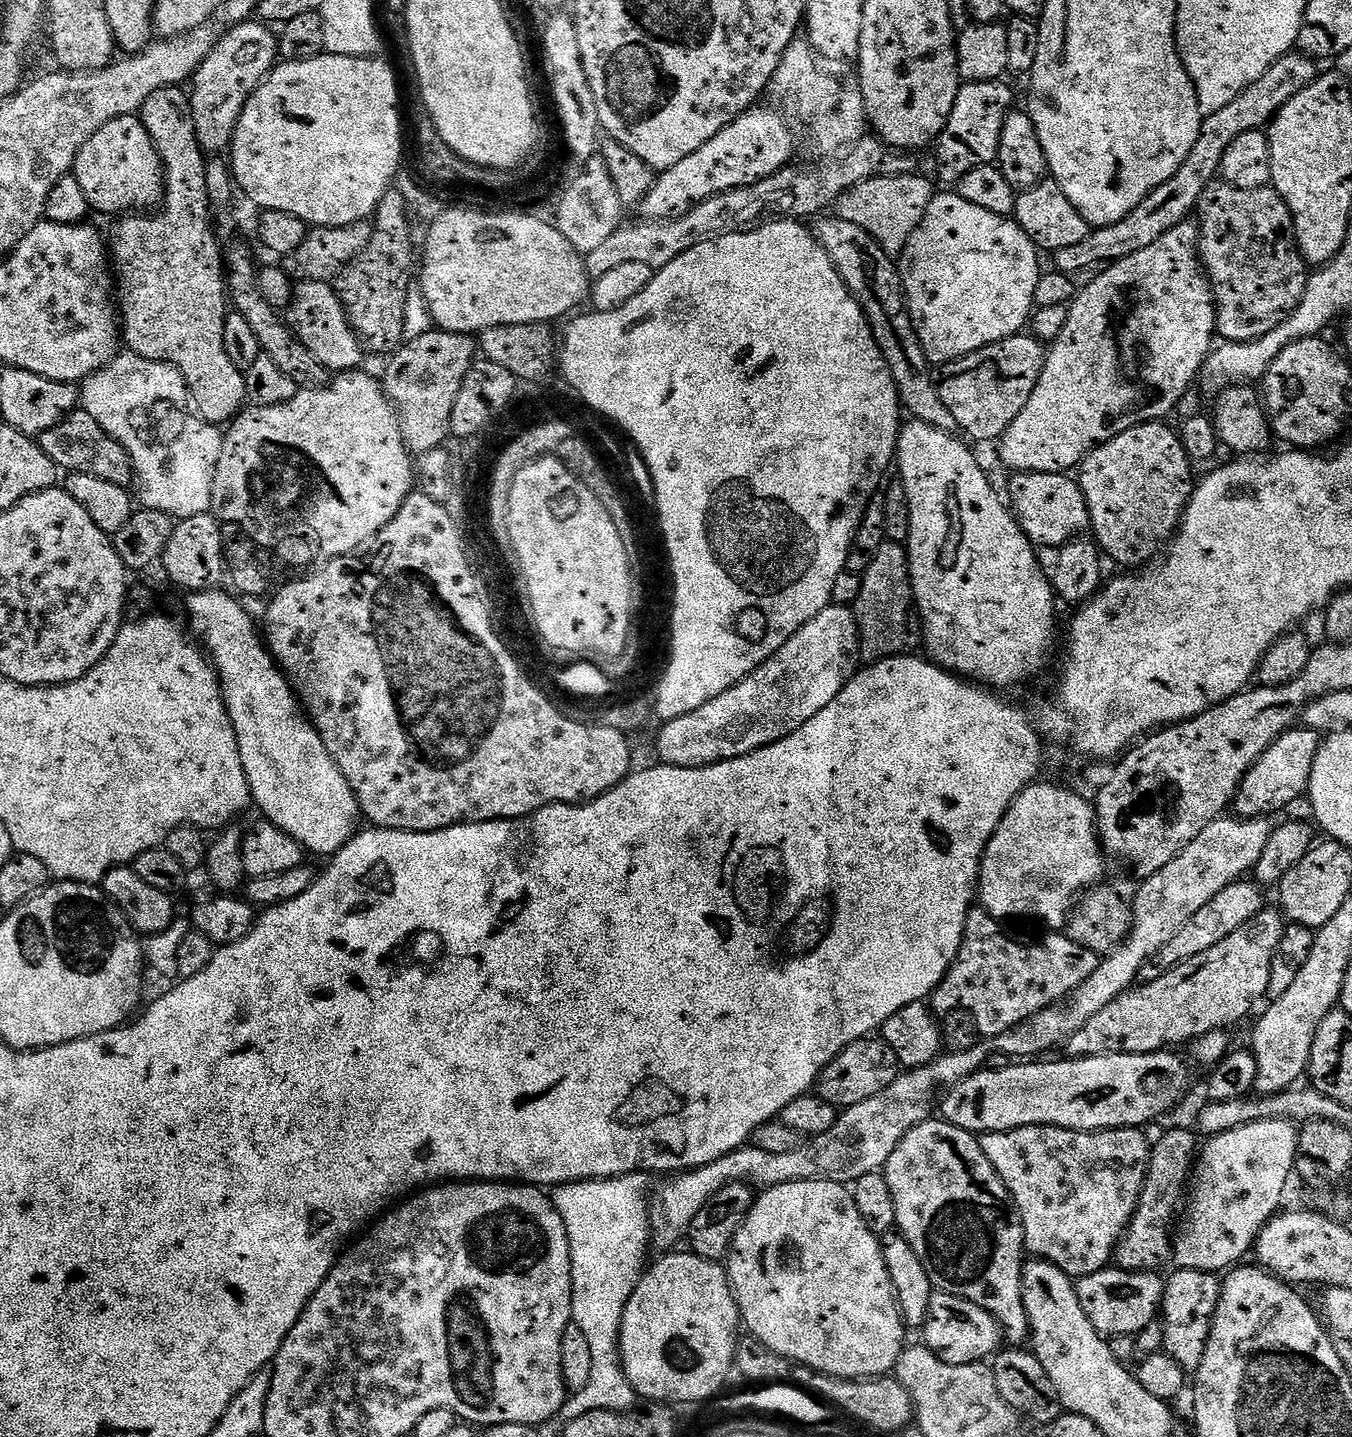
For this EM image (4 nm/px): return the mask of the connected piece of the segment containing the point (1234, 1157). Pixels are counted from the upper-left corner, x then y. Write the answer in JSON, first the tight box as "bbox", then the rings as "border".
{"bbox":[1174,1120,1299,1273],"border":[[[1256,1120],[1233,1131],[1226,1131],[1201,1147],[1190,1177],[1190,1191],[1186,1196],[1188,1213],[1178,1224],[1174,1236],[1174,1264],[1177,1269],[1189,1268],[1199,1272],[1223,1273],[1241,1263],[1244,1255],[1253,1251],[1256,1237],[1265,1224],[1281,1211],[1288,1179],[1293,1179],[1296,1167],[1296,1142],[1299,1129],[1289,1120]]]}

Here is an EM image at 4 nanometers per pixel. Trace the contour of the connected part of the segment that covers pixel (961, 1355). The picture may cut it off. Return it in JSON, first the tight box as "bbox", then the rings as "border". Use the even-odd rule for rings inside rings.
{"bbox":[922,1290,1002,1366],"border":[[[939,1290],[933,1291],[930,1298],[922,1335],[926,1347],[950,1366],[966,1366],[987,1361],[987,1356],[991,1357],[1002,1344],[1000,1323],[989,1312],[966,1298]]]}

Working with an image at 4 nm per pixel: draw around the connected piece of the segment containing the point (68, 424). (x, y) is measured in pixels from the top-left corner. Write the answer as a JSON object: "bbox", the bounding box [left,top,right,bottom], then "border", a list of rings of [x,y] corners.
{"bbox":[38,411,134,486],"border":[[[72,411],[52,429],[40,434],[38,442],[42,450],[50,454],[57,469],[64,471],[65,468],[65,473],[81,472],[125,486],[133,483],[134,473],[128,459],[128,452],[114,437],[106,434],[106,430],[102,430],[102,426],[98,426],[98,422],[94,422],[94,418],[90,418],[90,414],[86,411]]]}

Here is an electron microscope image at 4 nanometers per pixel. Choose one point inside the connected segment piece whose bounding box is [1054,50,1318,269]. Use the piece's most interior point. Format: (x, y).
(1167, 206)

